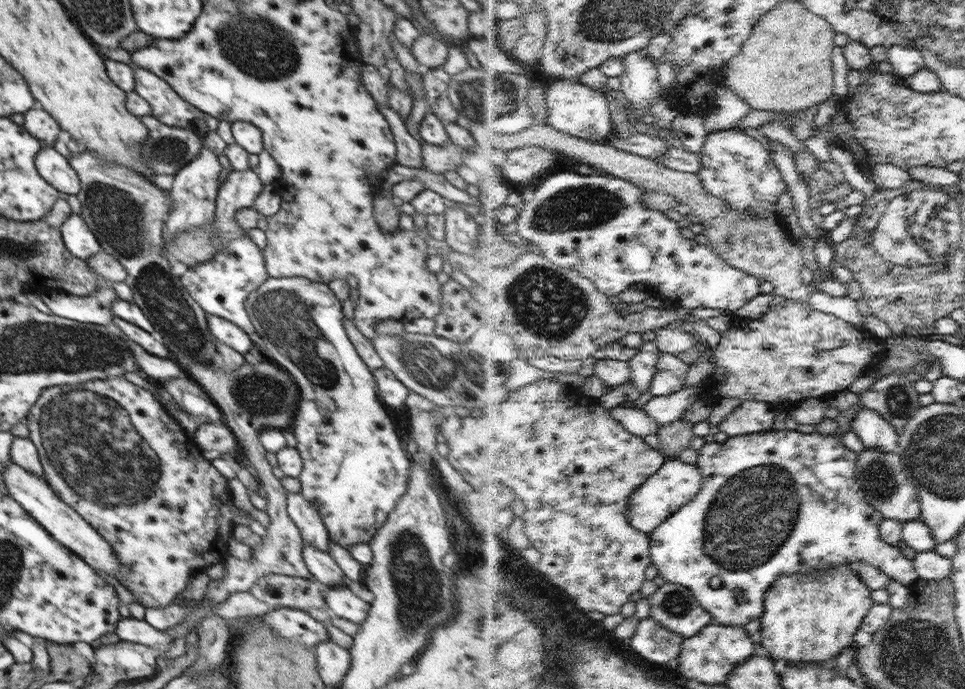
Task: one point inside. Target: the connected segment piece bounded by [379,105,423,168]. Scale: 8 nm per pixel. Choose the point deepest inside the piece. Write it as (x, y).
(409, 152)

